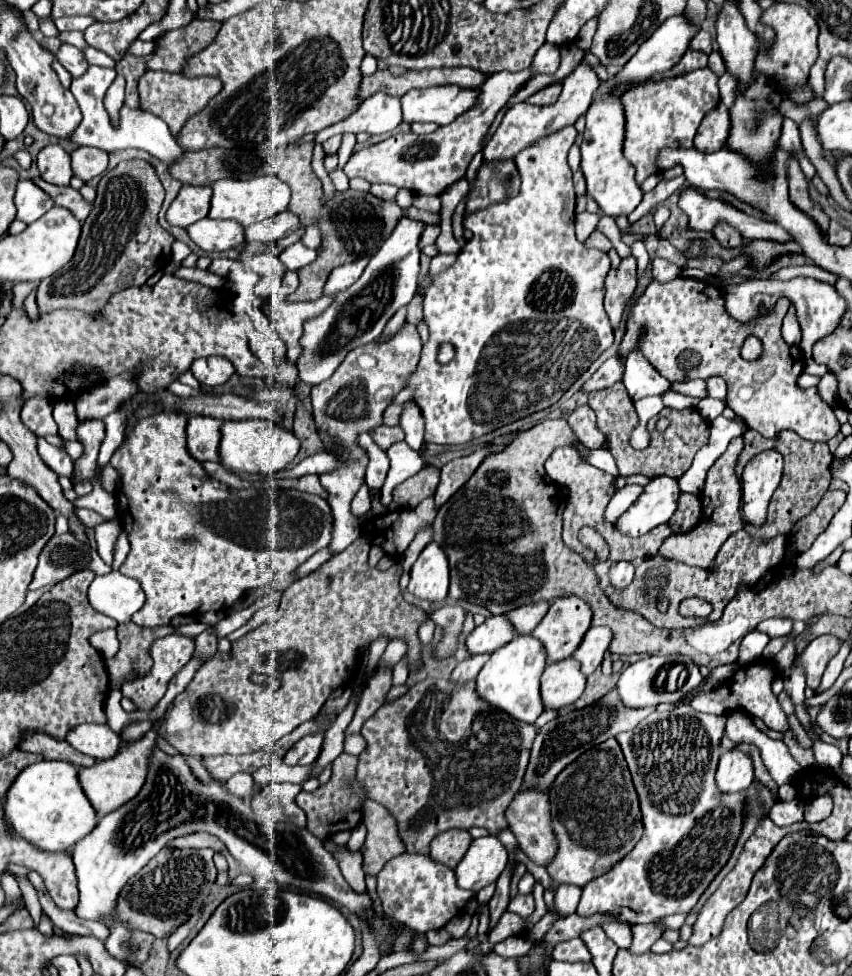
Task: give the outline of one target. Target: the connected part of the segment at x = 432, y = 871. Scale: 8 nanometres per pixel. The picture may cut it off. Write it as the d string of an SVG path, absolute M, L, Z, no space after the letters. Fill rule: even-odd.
M408 852L386 862L384 870L378 872L376 882L378 882L376 892L382 902L384 912L390 918L414 928L416 932L424 932L424 934L428 930L442 928L452 916L462 912L464 904L472 896L476 896L476 892L462 890L456 886L454 870L446 868L444 864L434 862L430 856L408 854Z

